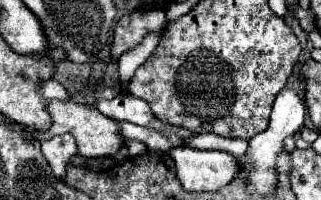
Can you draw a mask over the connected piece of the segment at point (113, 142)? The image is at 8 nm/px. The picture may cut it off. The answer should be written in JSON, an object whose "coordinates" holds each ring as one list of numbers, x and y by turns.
{"coordinates":[[51,101,49,103,49,113,53,117,53,127,47,133,35,133,41,141,47,139,47,137,53,137,53,135,71,133,77,139,77,147,79,147,79,153,83,157,109,157,109,155,115,155,123,145,123,135,119,131,117,121,101,115,97,111,97,107,79,105,75,101,65,101,65,103]]}

